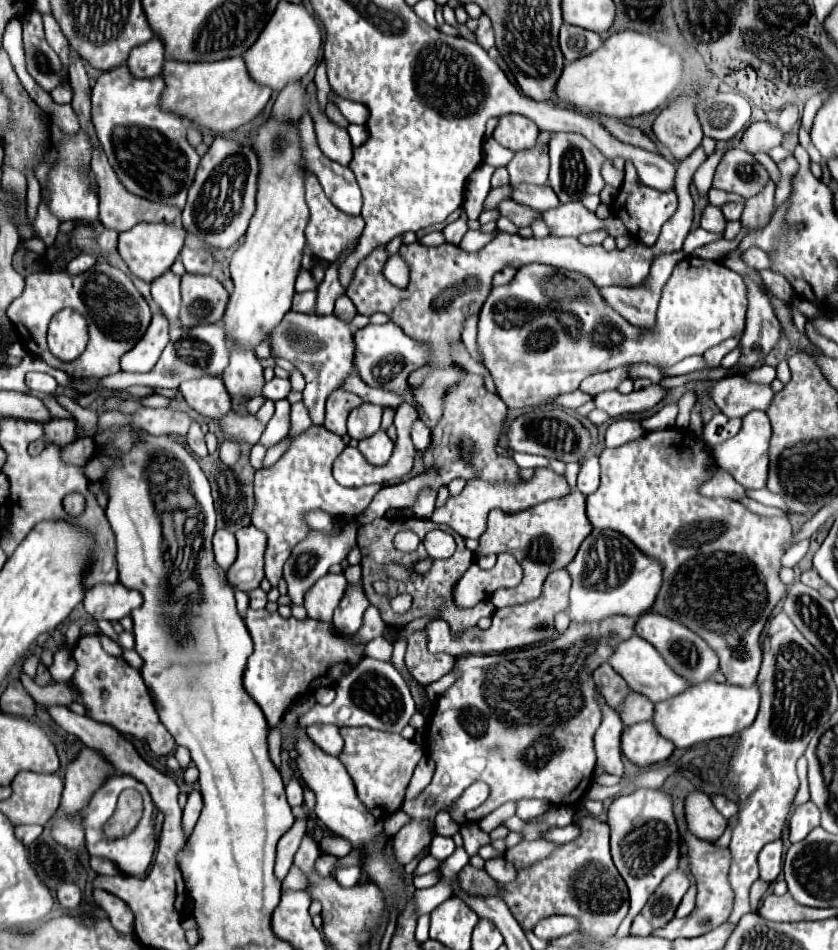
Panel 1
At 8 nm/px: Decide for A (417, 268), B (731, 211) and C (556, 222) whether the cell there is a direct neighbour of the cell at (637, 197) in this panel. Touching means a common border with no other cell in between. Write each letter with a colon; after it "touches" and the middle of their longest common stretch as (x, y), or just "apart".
A: touches (640, 241)
B: apart
C: touches (621, 223)

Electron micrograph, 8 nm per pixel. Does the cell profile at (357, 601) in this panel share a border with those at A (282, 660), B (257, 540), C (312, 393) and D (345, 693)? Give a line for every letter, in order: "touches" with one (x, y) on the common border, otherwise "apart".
A: touches (338, 632)
B: apart
C: apart
D: apart

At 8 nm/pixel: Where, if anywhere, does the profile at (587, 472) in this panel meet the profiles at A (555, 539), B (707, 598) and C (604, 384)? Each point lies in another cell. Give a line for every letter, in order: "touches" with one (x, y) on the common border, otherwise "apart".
A: touches (580, 492)
B: touches (600, 475)
C: apart

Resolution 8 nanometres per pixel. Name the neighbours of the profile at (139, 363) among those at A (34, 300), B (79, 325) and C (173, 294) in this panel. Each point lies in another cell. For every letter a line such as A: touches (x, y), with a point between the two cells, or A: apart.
A: touches (137, 342)
B: apart
C: touches (165, 317)

